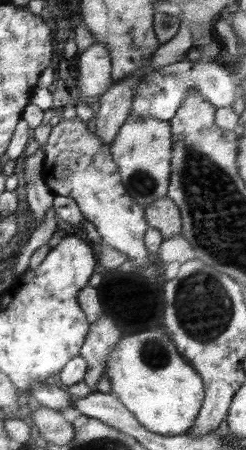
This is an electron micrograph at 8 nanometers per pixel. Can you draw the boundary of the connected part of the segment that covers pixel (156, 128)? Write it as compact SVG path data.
M131 116L111 141L110 151L119 167L122 184L145 209L154 200L169 196L173 143L169 121Z

